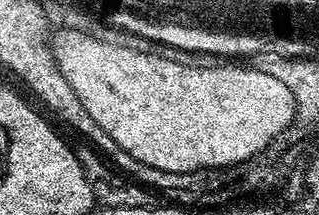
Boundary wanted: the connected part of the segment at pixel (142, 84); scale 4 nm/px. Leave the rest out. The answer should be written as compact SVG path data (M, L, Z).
M62 30L57 44L52 45L51 54L57 67L67 85L75 89L75 97L79 97L83 109L91 115L91 121L95 121L119 149L131 153L131 157L143 161L143 165L180 175L229 167L232 163L242 165L264 152L268 143L279 138L289 123L291 127L294 122L291 89L287 89L279 77L271 77L271 73L263 73L252 65L236 67L233 61L222 62L225 63L222 67L192 67L165 55L153 55L152 50L131 49L124 42L108 43L79 30Z

